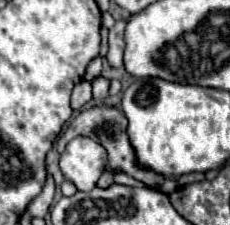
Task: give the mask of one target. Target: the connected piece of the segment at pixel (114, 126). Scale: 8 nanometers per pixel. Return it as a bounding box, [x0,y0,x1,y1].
[57,104,179,194]

